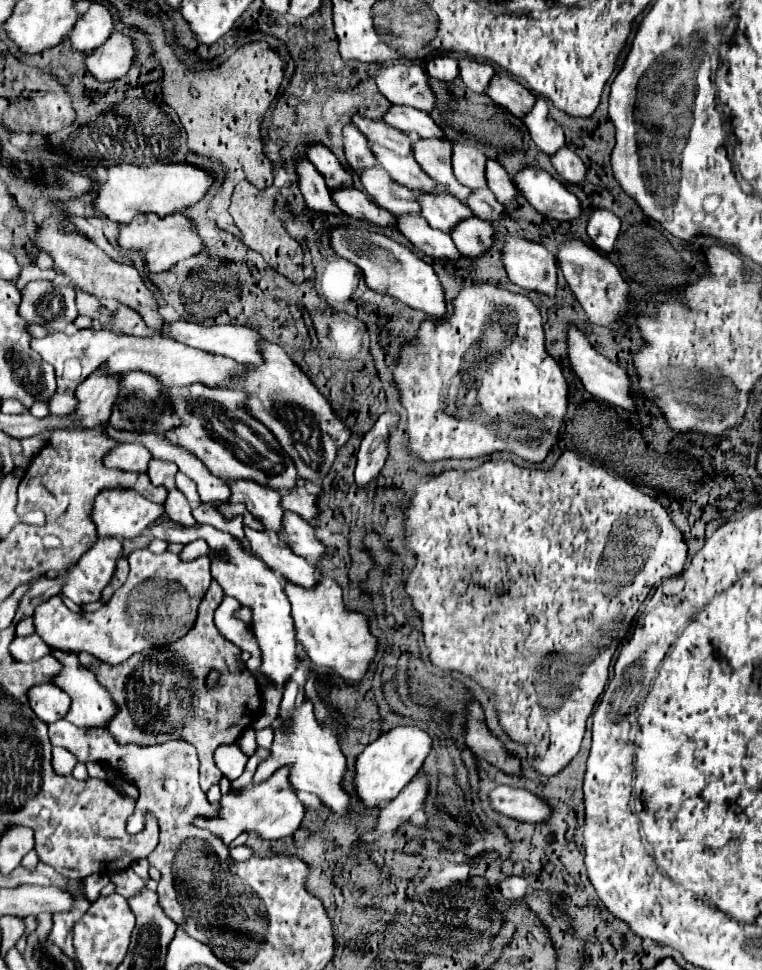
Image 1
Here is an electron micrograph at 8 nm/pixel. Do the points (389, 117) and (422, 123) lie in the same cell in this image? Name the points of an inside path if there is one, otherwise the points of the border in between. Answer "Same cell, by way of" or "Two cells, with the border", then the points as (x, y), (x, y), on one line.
Same cell, by way of (406, 124)

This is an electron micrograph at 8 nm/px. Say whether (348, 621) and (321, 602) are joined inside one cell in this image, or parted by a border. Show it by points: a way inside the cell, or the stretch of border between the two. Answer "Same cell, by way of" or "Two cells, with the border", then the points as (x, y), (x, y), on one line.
Same cell, by way of (331, 618)

